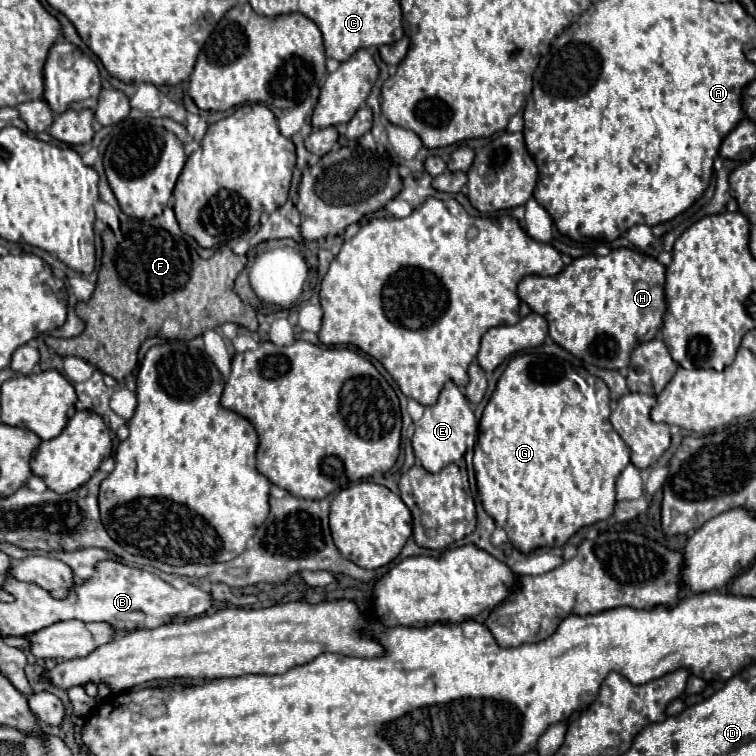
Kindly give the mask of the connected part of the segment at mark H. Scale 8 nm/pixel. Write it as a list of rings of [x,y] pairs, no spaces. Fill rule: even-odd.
[[[629,248],[611,250],[607,256],[581,256],[575,258],[563,272],[555,276],[525,276],[519,282],[517,296],[529,304],[529,308],[549,322],[549,336],[561,348],[571,352],[575,358],[585,360],[597,368],[621,370],[629,364],[631,352],[641,342],[639,330],[645,330],[645,342],[653,340],[663,324],[665,312],[665,266],[655,258]]]

